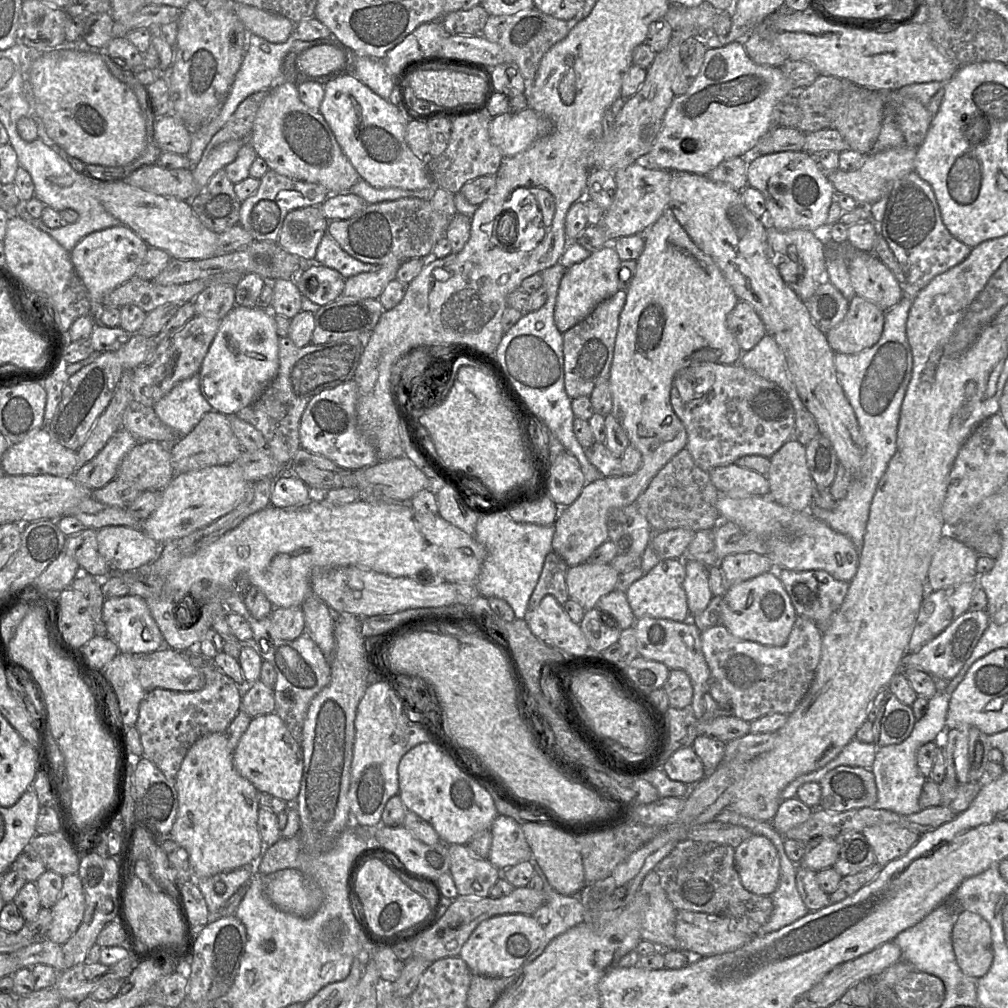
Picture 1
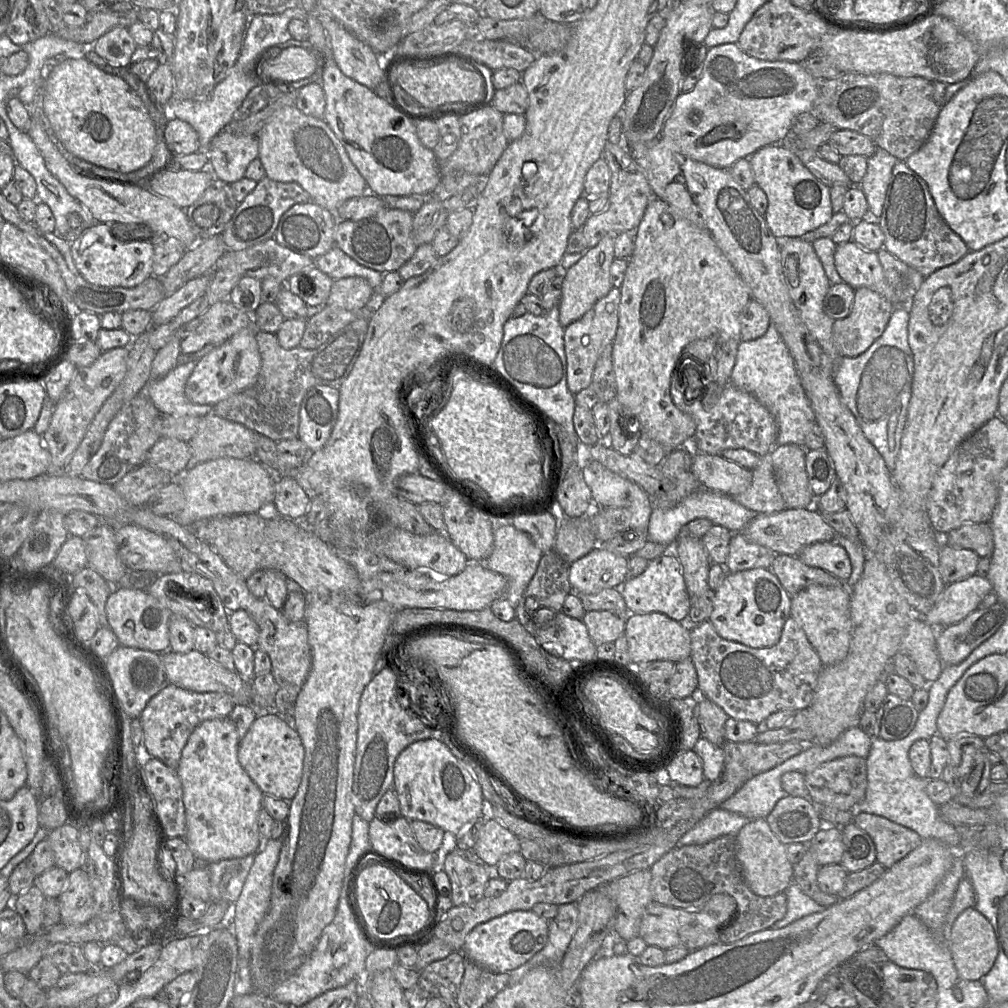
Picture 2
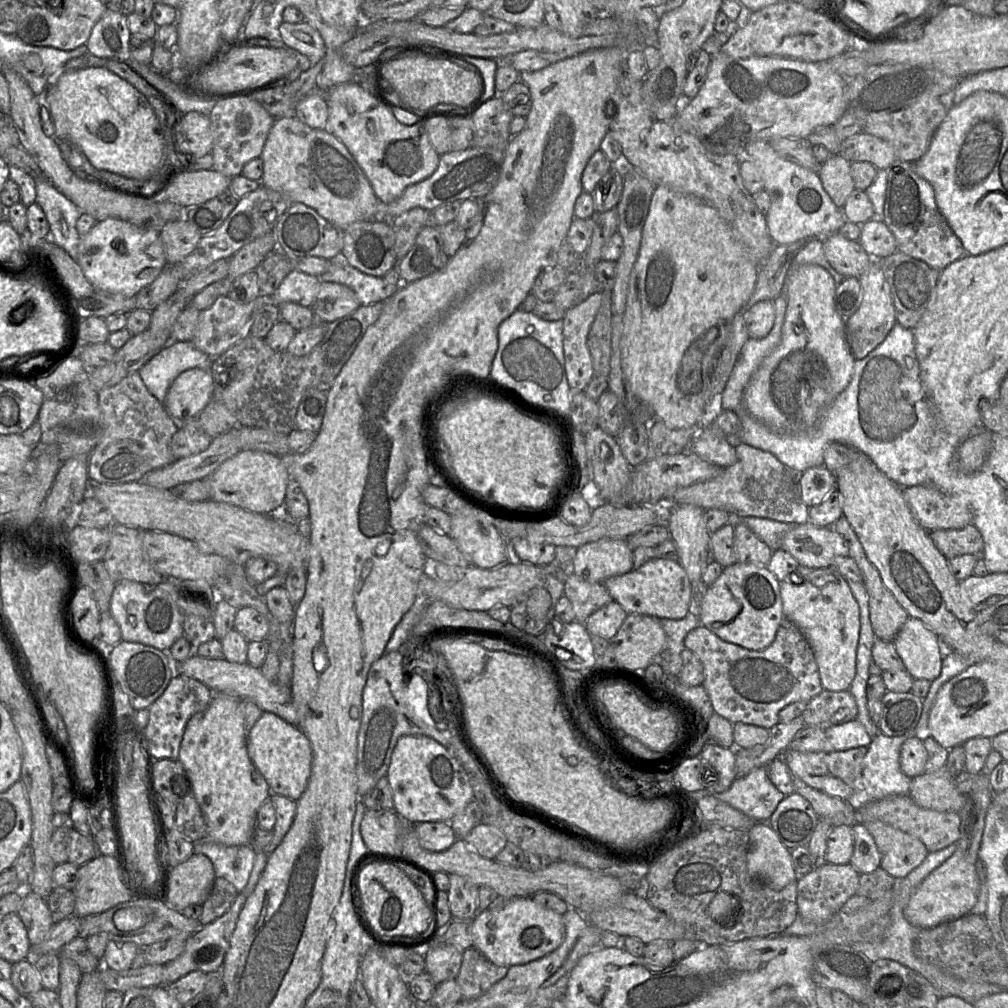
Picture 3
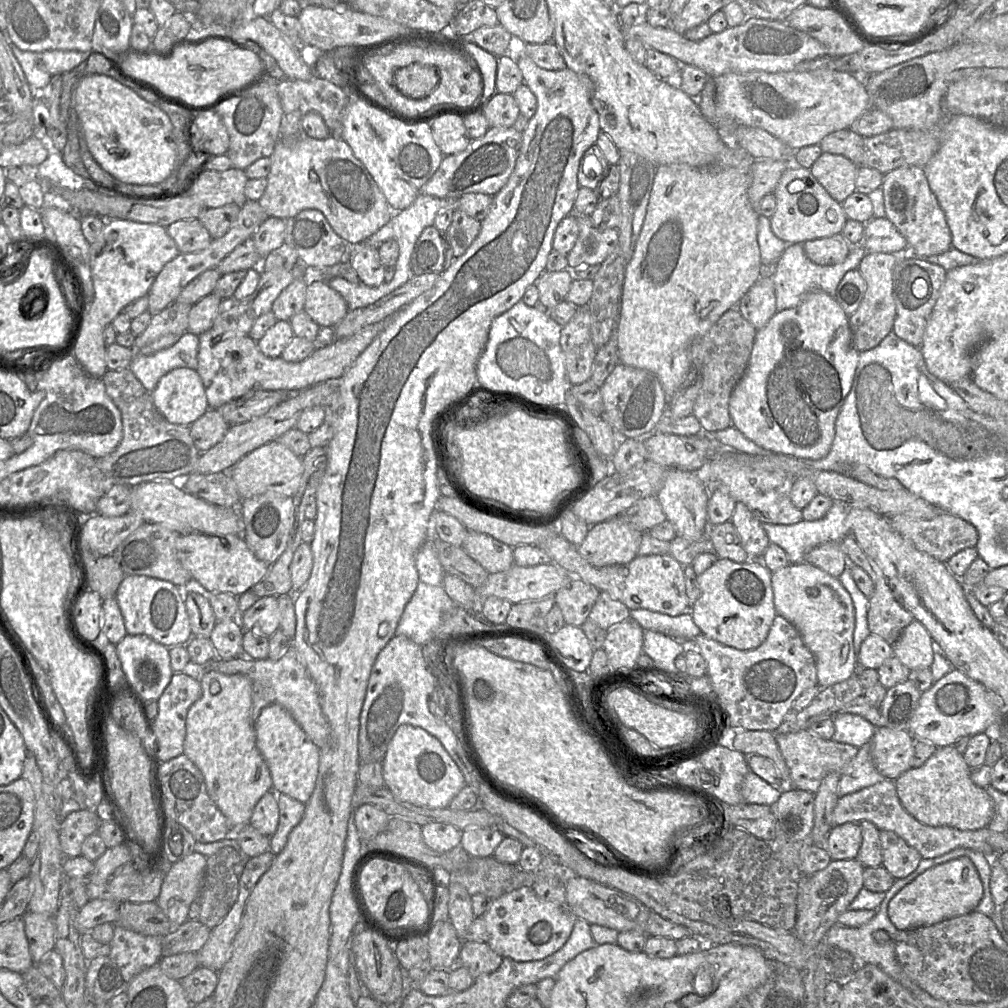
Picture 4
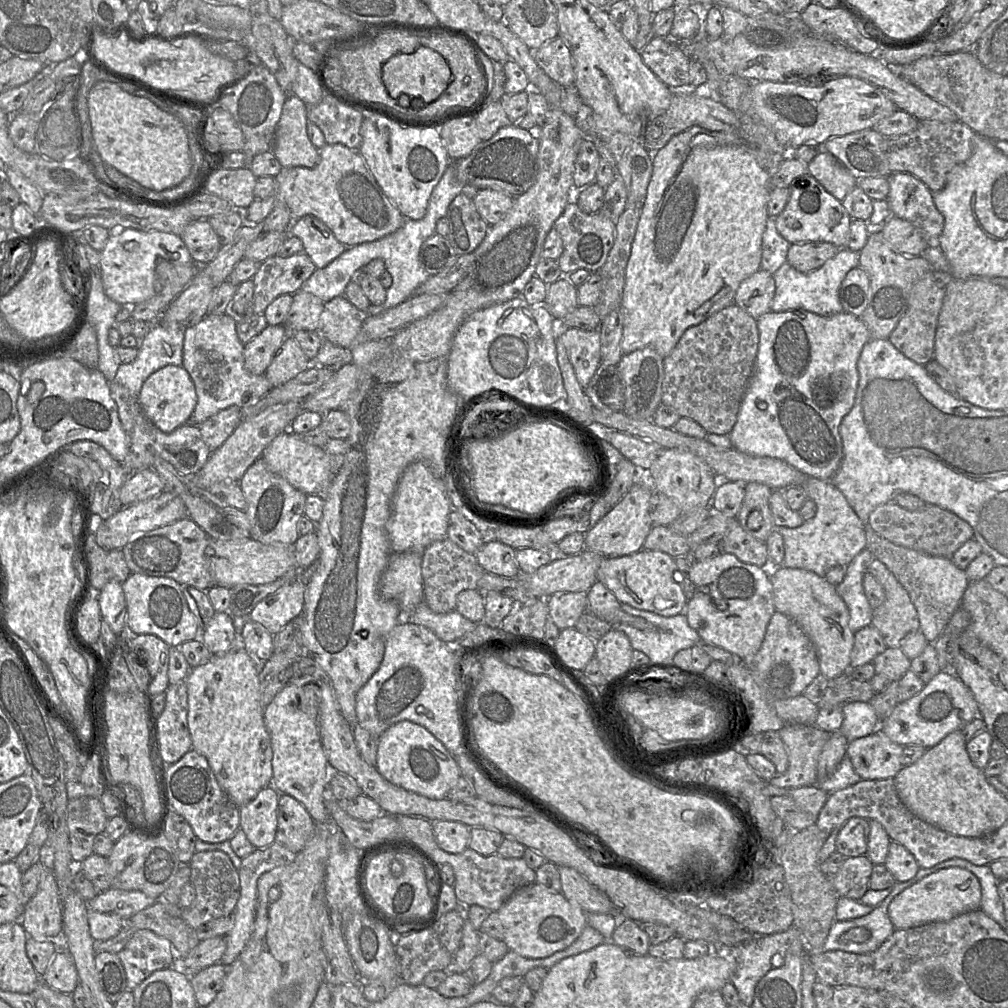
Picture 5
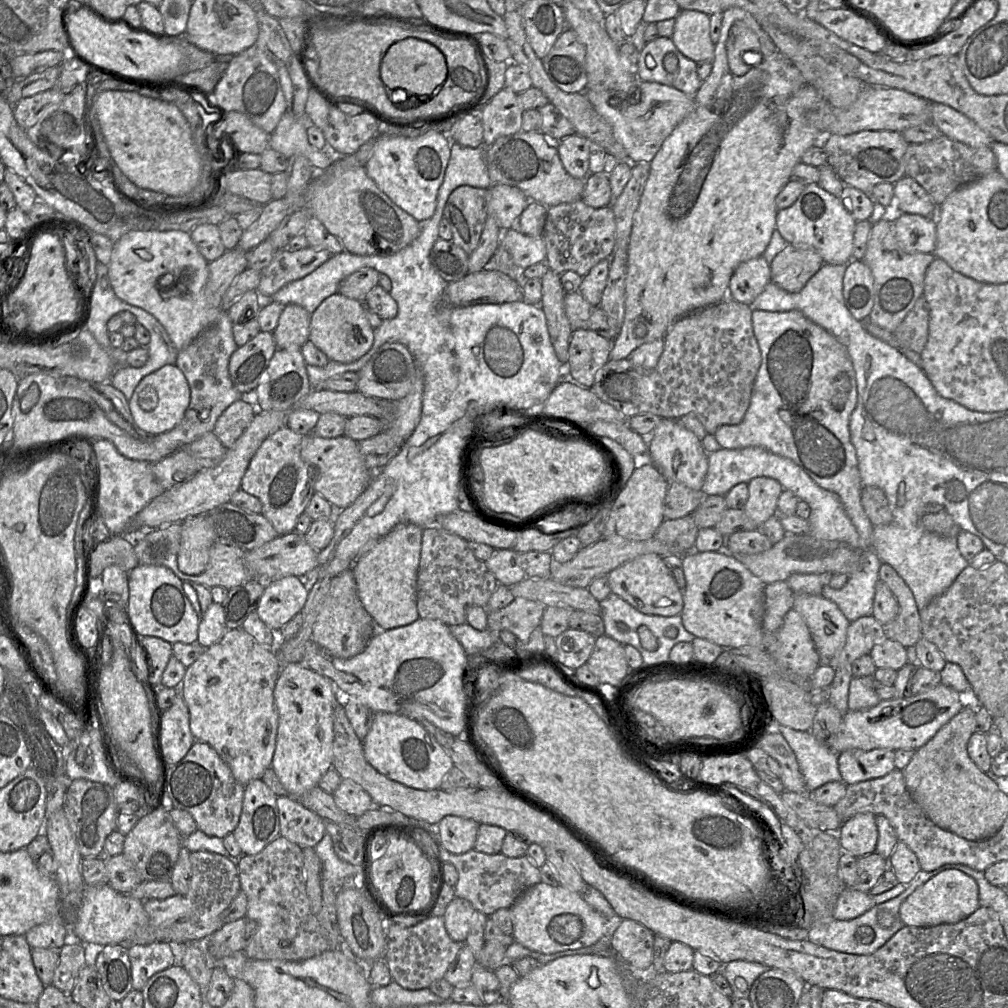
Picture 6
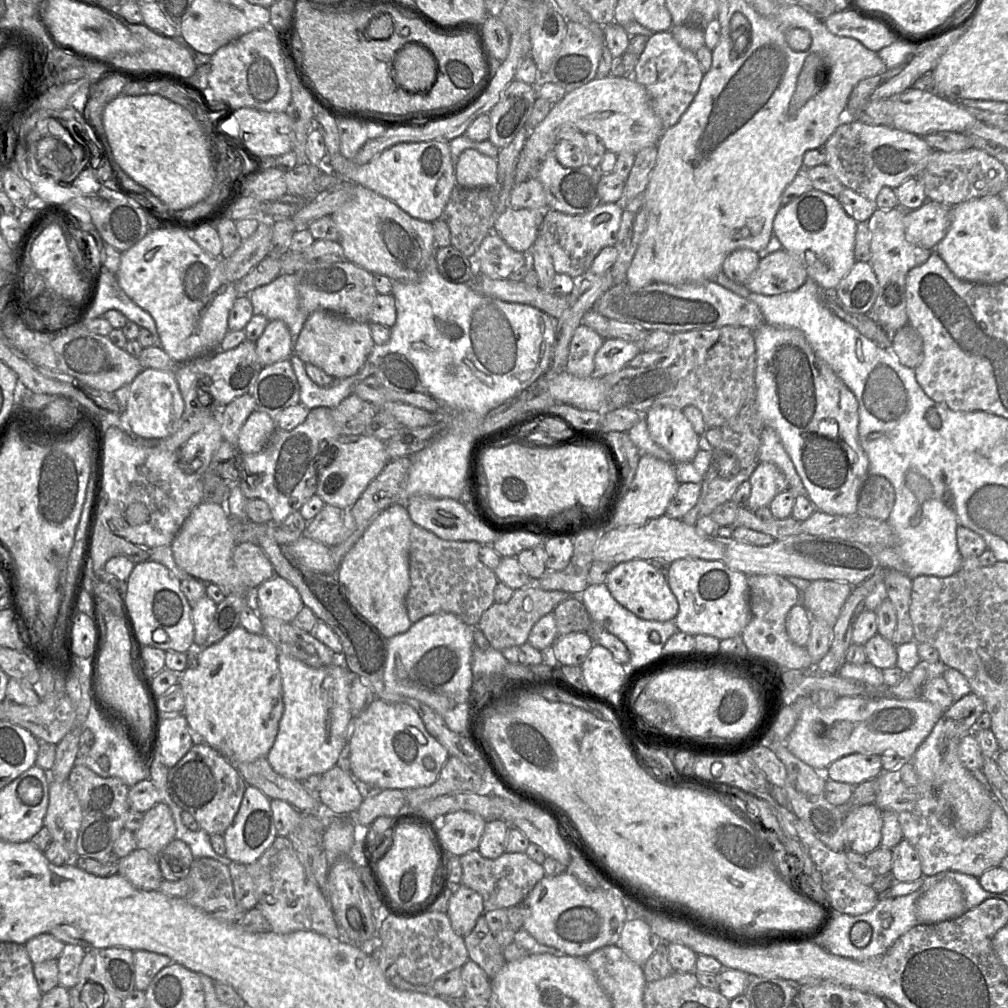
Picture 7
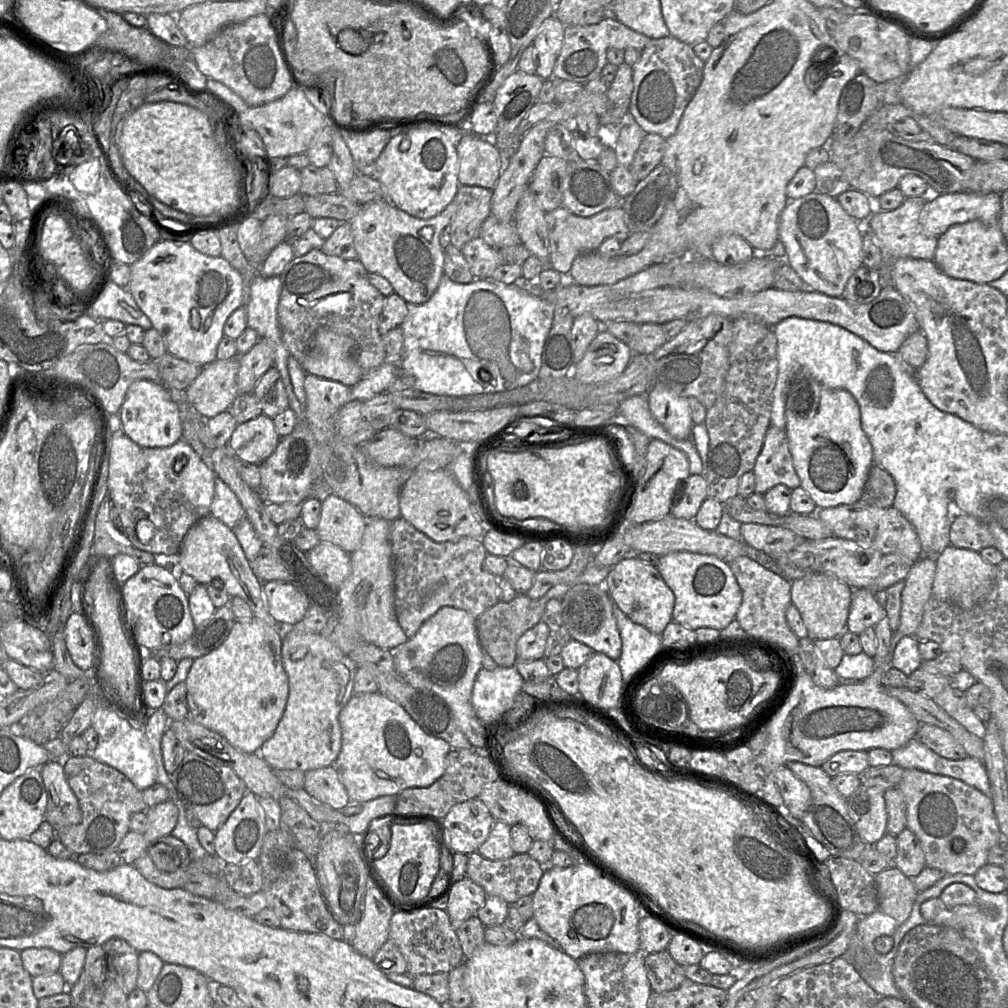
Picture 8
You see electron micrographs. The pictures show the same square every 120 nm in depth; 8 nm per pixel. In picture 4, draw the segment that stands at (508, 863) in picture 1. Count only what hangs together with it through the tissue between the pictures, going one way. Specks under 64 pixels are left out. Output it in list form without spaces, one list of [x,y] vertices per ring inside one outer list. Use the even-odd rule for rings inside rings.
[[[496,827],[466,828],[460,846],[472,857],[489,857],[504,837]]]

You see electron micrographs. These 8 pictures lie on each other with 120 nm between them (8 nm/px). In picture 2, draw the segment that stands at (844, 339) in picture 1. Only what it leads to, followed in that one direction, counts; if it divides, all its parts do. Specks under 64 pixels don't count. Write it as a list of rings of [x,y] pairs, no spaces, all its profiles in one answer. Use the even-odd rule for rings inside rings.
[[[861,287],[855,290],[850,314],[835,320],[832,327],[833,340],[840,357],[857,357],[866,352],[883,334],[895,306],[877,292]]]

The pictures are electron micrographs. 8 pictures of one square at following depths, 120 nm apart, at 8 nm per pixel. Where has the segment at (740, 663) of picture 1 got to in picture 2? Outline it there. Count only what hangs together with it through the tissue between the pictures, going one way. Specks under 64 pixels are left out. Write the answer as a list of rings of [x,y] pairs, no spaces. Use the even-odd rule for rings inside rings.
[[[789,617],[785,621],[779,641],[765,648],[752,648],[726,640],[718,635],[709,621],[690,625],[690,638],[690,658],[697,671],[698,688],[706,698],[720,706],[729,717],[751,721],[761,729],[764,720],[772,713],[781,710],[798,712],[811,705],[823,665],[804,631],[793,618]]]

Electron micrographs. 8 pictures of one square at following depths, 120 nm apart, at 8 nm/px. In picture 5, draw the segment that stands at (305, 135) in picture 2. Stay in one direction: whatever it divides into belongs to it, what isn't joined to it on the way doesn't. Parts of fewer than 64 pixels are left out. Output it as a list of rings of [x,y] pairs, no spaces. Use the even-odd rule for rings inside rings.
[[[326,143],[318,149],[318,152],[320,160],[313,168],[283,167],[275,177],[276,195],[265,199],[255,199],[248,208],[242,210],[244,221],[249,224],[262,222],[273,210],[276,200],[282,200],[286,202],[290,210],[292,221],[312,215],[327,225],[335,238],[346,247],[378,240],[395,232],[404,224],[405,218],[384,194],[357,150],[352,150],[342,144]]]

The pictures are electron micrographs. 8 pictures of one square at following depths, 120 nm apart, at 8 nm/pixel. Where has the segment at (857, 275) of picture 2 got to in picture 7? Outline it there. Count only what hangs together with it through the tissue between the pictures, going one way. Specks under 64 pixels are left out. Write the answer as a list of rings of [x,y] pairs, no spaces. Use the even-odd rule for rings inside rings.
[[[781,249],[761,258],[757,269],[743,285],[754,293],[779,295],[799,289],[807,278],[801,260]]]

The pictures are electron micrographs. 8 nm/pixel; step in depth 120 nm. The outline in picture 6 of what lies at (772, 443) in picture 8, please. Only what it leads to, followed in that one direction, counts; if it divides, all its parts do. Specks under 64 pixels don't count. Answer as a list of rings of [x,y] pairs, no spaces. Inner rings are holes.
[[[756,477],[748,482],[748,499],[743,510],[758,528],[773,515],[778,515],[777,502],[783,490],[778,481],[769,477]]]

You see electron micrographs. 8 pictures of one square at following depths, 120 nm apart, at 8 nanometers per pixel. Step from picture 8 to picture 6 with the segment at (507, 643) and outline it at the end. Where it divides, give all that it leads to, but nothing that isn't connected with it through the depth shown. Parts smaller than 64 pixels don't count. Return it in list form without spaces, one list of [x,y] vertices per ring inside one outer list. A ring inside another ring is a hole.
[[[515,597],[504,608],[488,610],[487,629],[497,632],[508,630],[519,640],[527,640],[540,625],[546,607],[533,600]]]

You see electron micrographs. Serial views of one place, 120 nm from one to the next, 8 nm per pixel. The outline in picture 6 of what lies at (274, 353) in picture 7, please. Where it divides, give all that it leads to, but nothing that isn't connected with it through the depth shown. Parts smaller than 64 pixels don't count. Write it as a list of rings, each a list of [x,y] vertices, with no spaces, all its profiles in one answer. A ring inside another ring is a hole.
[[[286,305],[272,332],[277,348],[300,349],[309,339],[310,318],[311,314],[302,306]]]

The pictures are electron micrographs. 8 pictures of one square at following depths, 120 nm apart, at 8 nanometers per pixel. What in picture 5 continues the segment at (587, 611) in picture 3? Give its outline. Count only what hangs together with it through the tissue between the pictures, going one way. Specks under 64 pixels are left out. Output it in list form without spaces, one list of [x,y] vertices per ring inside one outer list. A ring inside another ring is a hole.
[[[587,592],[556,593],[547,598],[547,604],[549,617],[560,630],[573,628],[580,616],[588,610]]]

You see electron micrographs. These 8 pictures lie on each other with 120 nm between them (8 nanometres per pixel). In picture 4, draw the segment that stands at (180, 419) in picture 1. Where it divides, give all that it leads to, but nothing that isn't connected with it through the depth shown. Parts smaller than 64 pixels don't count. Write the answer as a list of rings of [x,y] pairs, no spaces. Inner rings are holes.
[[[184,332],[170,347],[151,355],[134,356],[128,369],[148,392],[152,392],[159,379],[176,368],[197,369],[199,336]]]

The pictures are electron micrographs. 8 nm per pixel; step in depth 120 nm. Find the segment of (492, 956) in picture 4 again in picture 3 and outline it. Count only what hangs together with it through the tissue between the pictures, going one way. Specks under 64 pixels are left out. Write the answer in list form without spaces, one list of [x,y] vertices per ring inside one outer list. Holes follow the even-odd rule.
[[[475,947],[464,950],[462,964],[456,977],[463,1000],[481,997],[506,976],[508,968],[493,964]]]

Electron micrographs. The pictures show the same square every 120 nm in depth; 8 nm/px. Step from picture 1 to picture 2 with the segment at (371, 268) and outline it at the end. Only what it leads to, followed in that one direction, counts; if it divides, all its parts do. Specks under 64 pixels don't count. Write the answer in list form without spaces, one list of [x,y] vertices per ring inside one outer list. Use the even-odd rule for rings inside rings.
[[[336,245],[326,254],[314,259],[314,264],[333,280],[352,276],[362,277],[368,281],[375,294],[378,293],[378,287],[381,285],[384,275],[376,270],[360,265]]]

